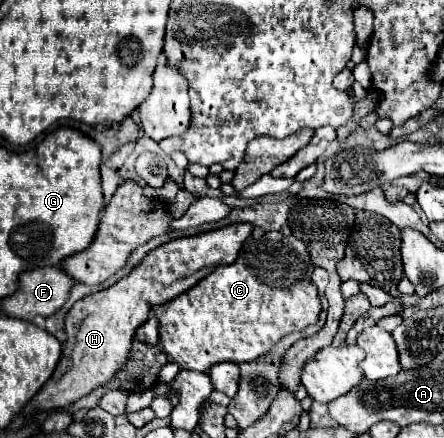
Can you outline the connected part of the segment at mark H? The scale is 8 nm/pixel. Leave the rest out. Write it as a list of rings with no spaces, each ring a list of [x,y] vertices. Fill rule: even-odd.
[[[235,224],[199,236],[171,240],[149,252],[129,276],[125,276],[111,288],[75,302],[65,318],[67,340],[63,344],[61,360],[49,382],[27,404],[23,414],[27,416],[29,412],[37,410],[69,406],[79,398],[87,396],[91,390],[105,386],[127,360],[135,330],[147,322],[149,310],[187,292],[199,280],[197,274],[201,274],[201,278],[205,276],[205,268],[219,268],[235,262],[241,244],[249,234],[251,228],[247,224]]]

